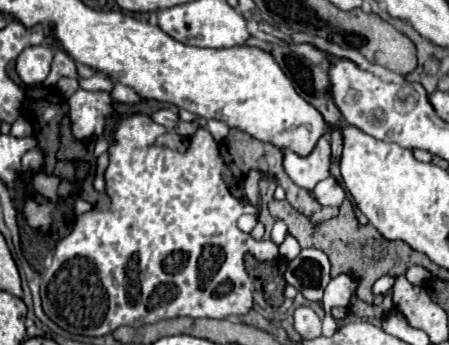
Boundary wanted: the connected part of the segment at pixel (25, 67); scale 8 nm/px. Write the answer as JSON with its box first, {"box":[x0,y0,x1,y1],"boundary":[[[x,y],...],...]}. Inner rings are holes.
{"box":[16,46,54,84],"boundary":[[[30,46],[16,60],[16,72],[24,84],[40,84],[50,72],[54,50],[50,46]]]}

